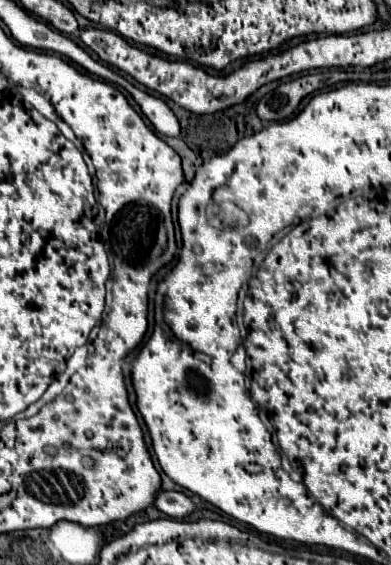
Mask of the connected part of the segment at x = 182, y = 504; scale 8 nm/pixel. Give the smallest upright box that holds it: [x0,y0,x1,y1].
[155,492,195,518]

